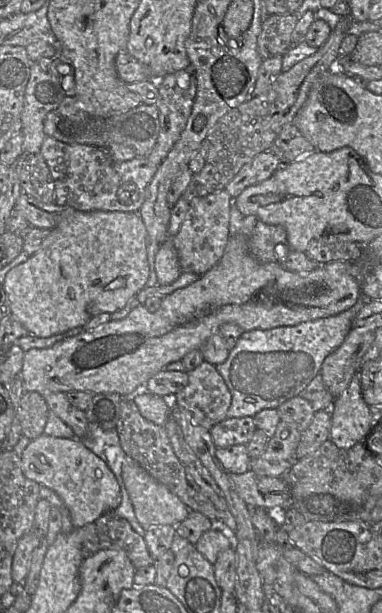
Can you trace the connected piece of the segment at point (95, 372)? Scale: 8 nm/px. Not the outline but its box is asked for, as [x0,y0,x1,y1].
[20,215,362,397]

